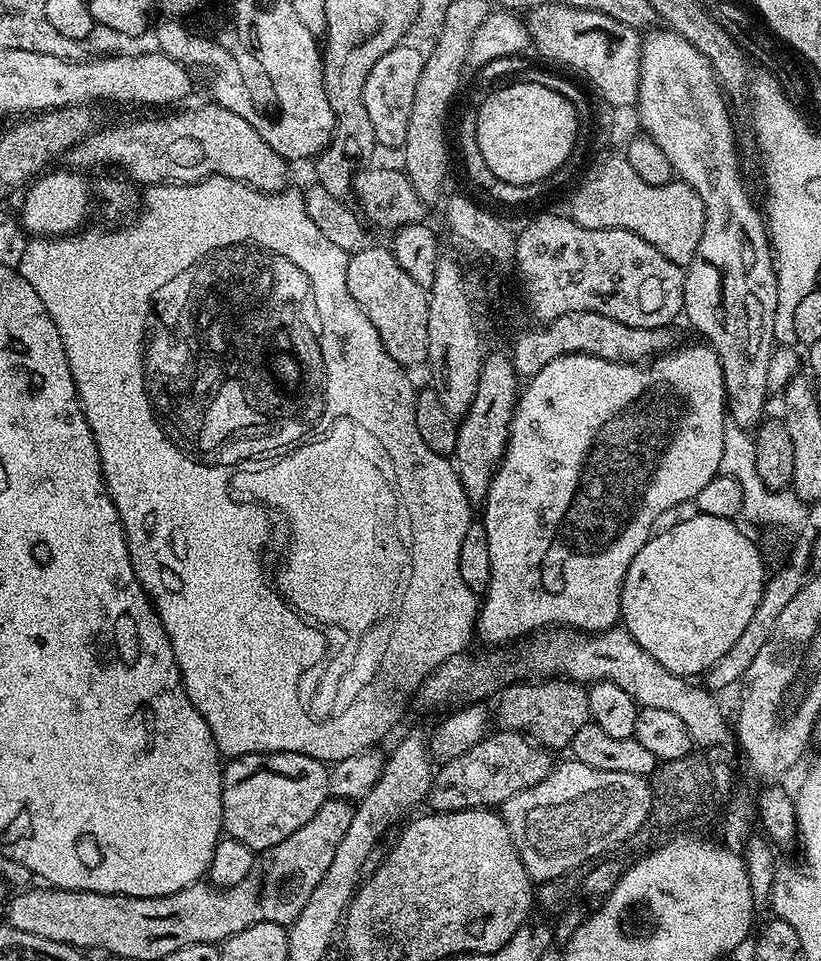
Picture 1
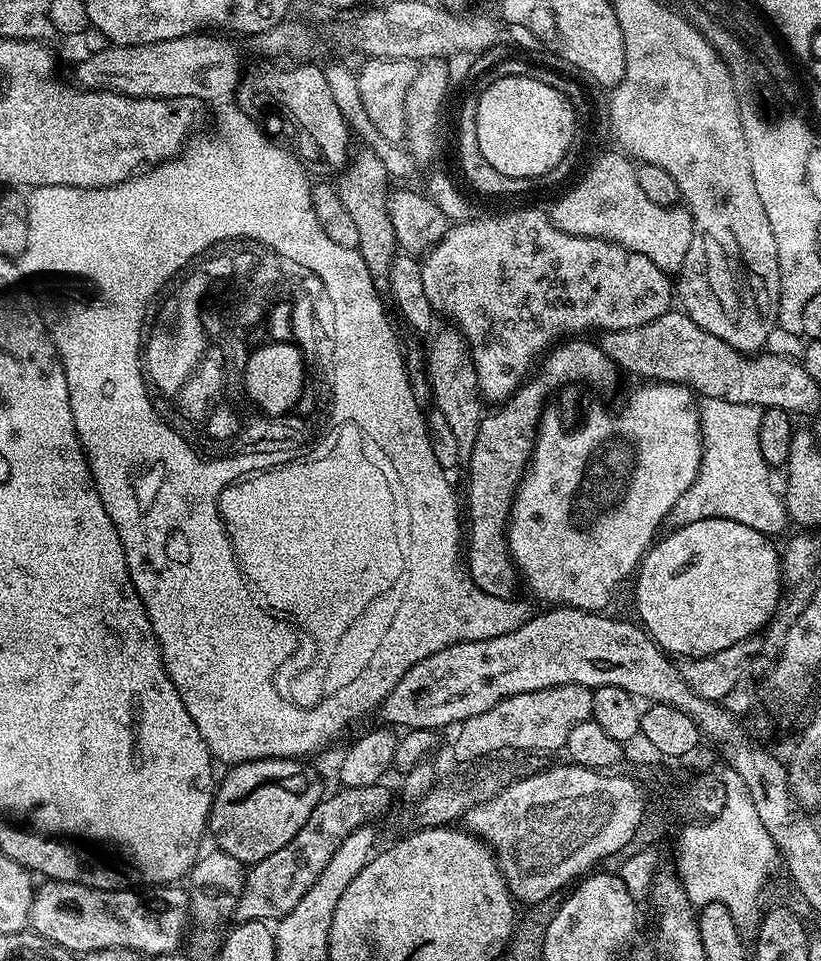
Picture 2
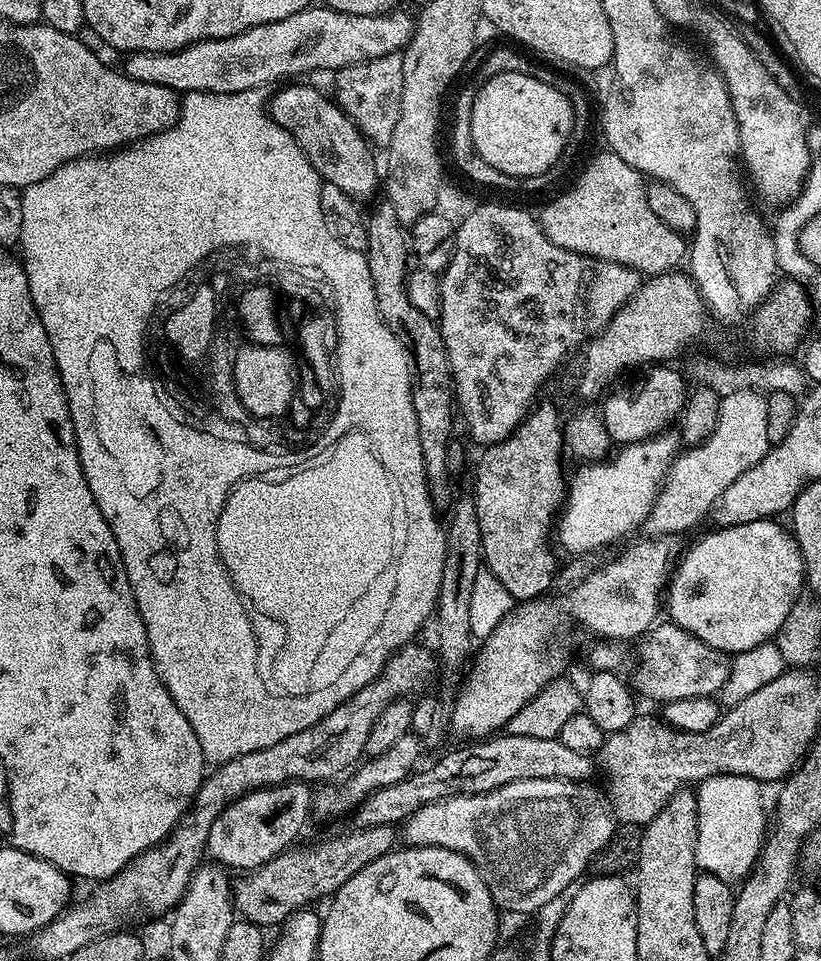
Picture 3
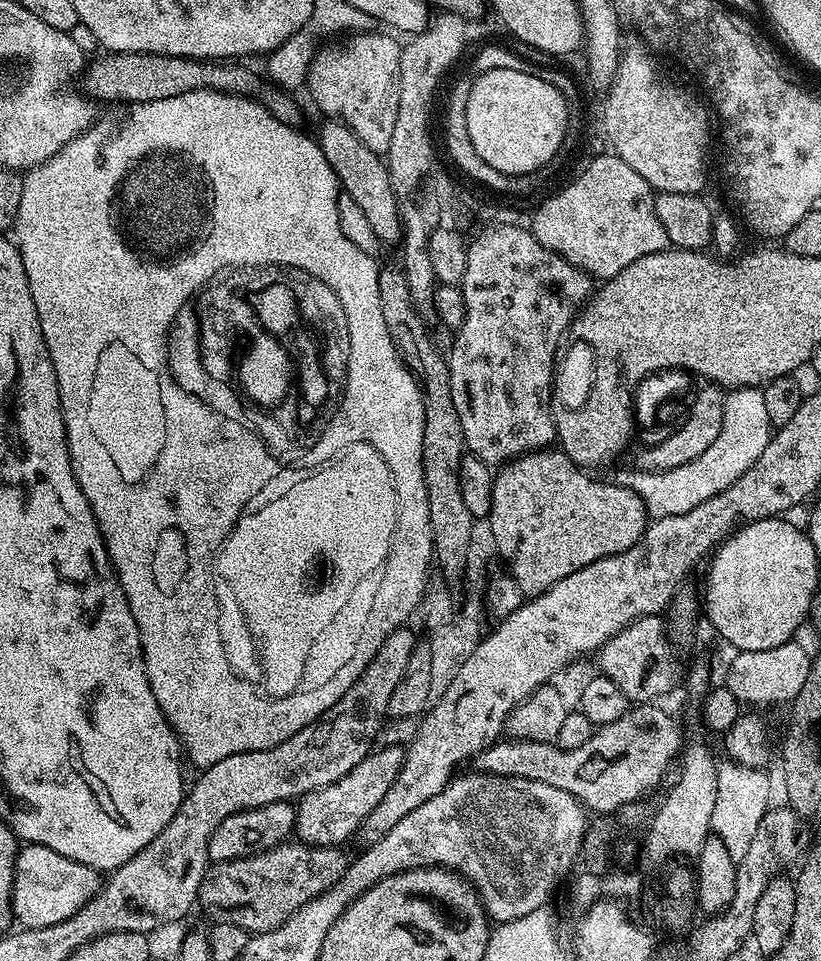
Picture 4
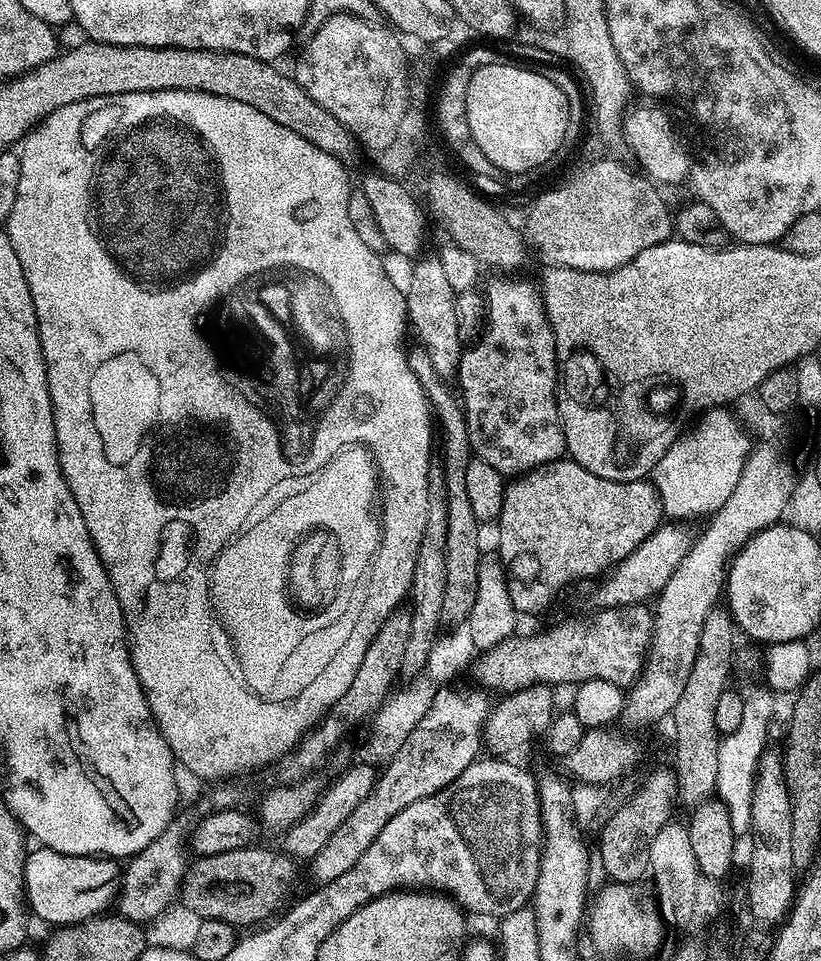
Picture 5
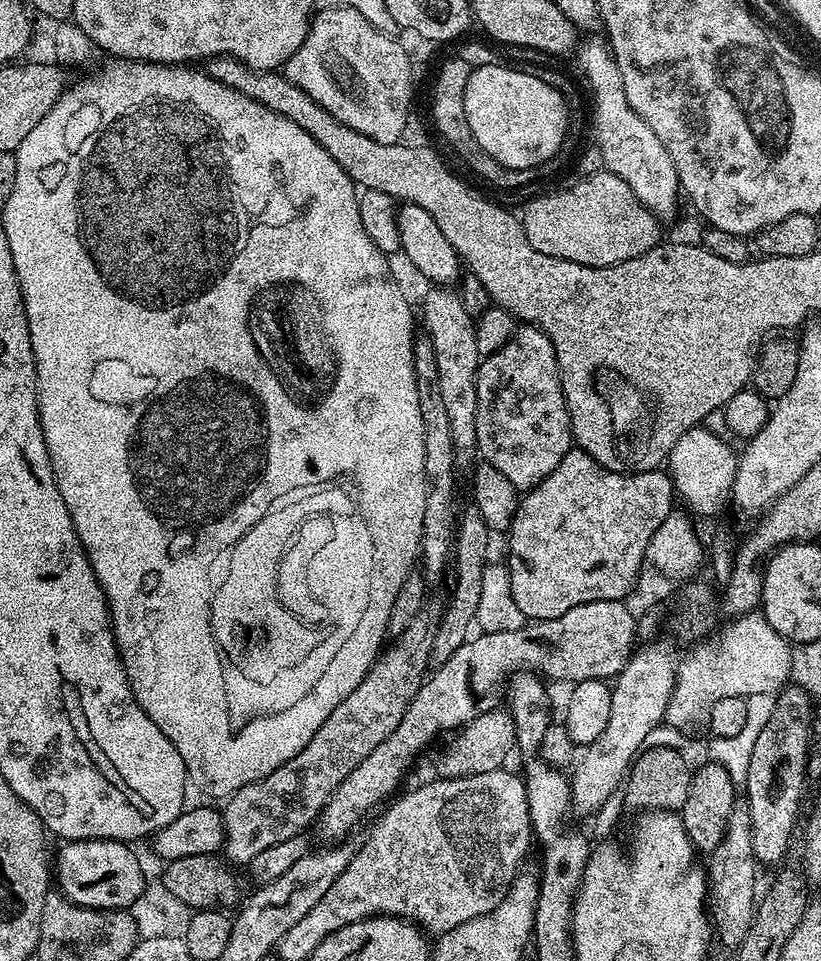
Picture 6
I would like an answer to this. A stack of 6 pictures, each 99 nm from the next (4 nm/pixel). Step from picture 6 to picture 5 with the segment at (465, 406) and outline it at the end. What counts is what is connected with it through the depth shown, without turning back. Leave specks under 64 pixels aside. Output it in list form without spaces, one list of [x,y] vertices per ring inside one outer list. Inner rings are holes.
[[[439,258],[415,261],[412,268],[412,277],[408,280],[408,288],[404,292],[404,301],[408,307],[408,323],[411,331],[416,331],[424,352],[428,355],[428,364],[437,372],[439,379],[448,382],[455,377],[460,370],[460,358],[462,345],[458,334],[458,314],[456,313],[457,294],[442,270],[442,262]]]

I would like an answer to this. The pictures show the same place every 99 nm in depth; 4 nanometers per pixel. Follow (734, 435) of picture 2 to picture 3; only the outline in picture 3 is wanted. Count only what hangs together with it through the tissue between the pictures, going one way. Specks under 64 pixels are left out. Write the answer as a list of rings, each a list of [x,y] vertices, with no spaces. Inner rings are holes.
[[[749,388],[720,397],[717,424],[700,444],[681,451],[668,469],[660,492],[652,503],[650,514],[642,525],[645,537],[679,537],[700,519],[707,517],[720,501],[720,495],[750,466],[754,466],[768,453],[766,438],[766,399],[761,393]]]

